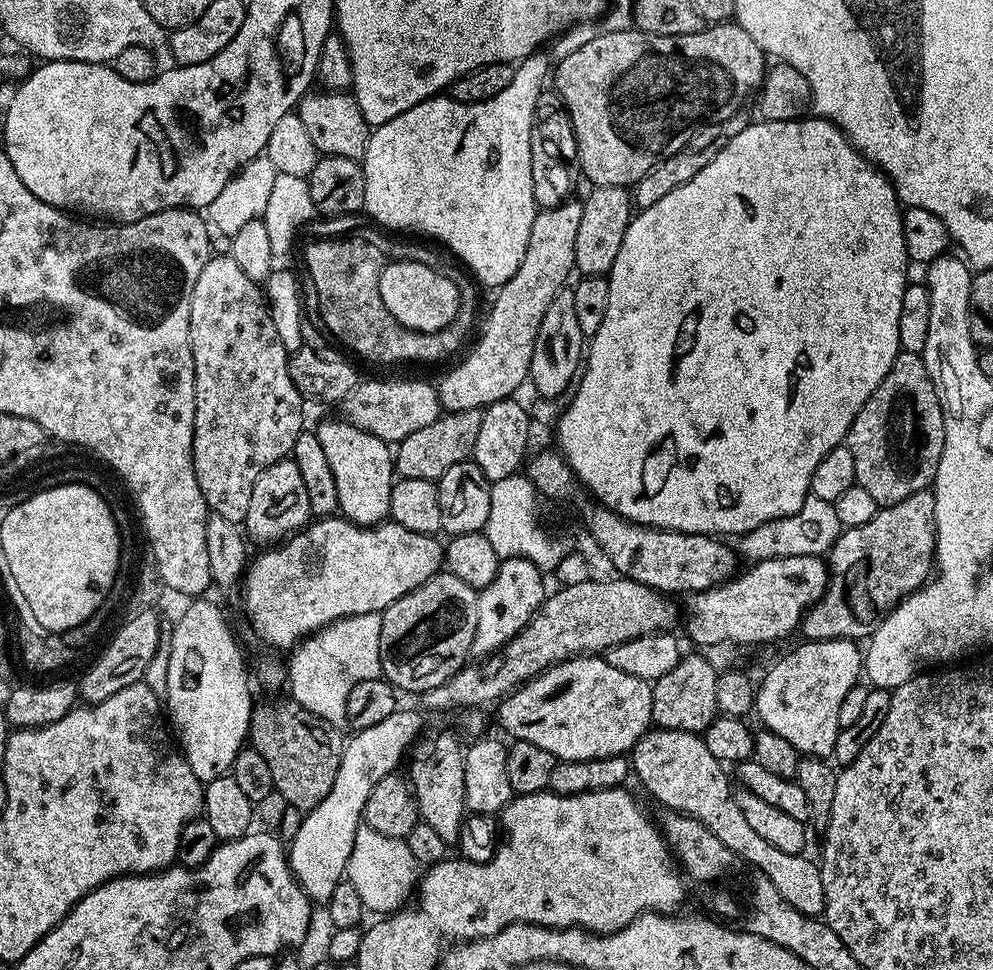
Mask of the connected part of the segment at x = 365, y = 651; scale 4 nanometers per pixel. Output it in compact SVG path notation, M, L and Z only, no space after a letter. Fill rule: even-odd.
M379 612L347 616L327 624L310 636L305 636L291 649L292 661L287 661L286 688L291 699L305 707L311 714L326 722L340 726L347 721L346 698L358 682L377 679L380 671L380 639L382 615Z

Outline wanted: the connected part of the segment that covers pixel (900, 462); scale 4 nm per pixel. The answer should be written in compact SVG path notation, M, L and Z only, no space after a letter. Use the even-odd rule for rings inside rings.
M901 351L896 357L886 378L872 391L871 398L854 418L846 443L854 458L856 483L873 496L877 506L902 502L902 498L925 491L935 481L944 445L944 406L928 377L928 367L917 353Z

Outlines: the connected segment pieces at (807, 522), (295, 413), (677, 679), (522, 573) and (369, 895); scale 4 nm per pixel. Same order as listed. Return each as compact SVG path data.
M809 495L802 510L786 518L778 518L744 533L738 540L738 552L748 562L769 560L770 558L794 558L795 556L823 557L841 534L838 514L830 502L822 502L818 497Z
M231 255L215 256L204 261L202 274L198 274L198 282L194 282L190 298L188 337L196 371L192 461L209 513L240 524L250 507L250 494L254 490L254 482L258 482L258 474L262 474L266 466L274 466L274 462L285 459L291 453L298 434L305 431L306 400L290 378L290 354L282 346L278 330L274 330L272 314L261 285L248 277Z
M681 655L678 666L670 674L662 674L652 684L652 723L657 729L666 731L684 731L703 734L706 726L716 719L718 709L718 690L715 668L704 656Z
M510 557L501 559L498 574L494 574L494 582L490 586L479 589L476 601L478 602L478 626L474 630L474 642L471 655L476 658L487 658L499 653L504 645L509 644L534 618L534 614L544 603L545 573L540 572L538 566L526 557Z
M361 826L356 832L352 851L354 866L349 867L346 878L354 886L354 890L358 890L358 895L362 897L365 909L369 913L391 914L405 907L417 891L422 867L420 868L408 843L407 839L386 838L386 834L378 834L378 830L367 826Z

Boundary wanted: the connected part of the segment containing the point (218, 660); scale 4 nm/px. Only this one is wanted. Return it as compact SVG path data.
M196 598L189 604L177 618L168 644L166 716L194 778L207 782L231 773L234 758L249 739L254 697L248 689L250 668L244 665L223 610L208 598Z

